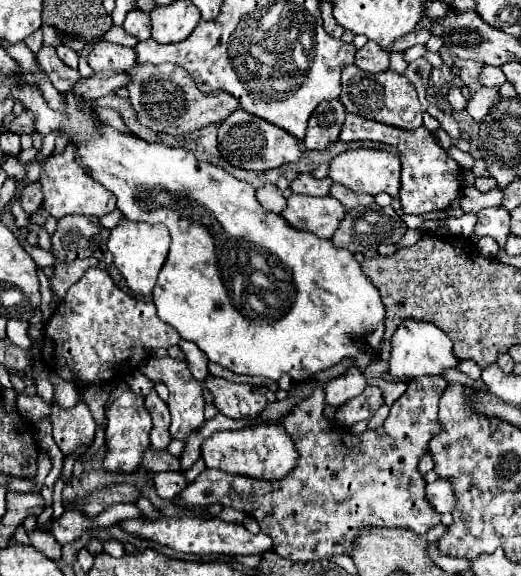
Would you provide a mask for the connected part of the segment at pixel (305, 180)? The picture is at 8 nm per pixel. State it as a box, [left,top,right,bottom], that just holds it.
[290,174,332,196]

